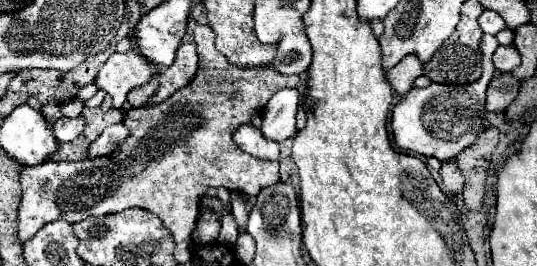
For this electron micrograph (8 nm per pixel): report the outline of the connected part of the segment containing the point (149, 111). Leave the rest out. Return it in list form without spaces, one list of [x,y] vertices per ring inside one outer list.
[[[198,25],[194,29],[194,41],[198,47],[198,73],[190,85],[172,93],[164,103],[152,107],[130,109],[124,113],[124,125],[128,127],[128,139],[120,143],[116,155],[100,155],[96,159],[84,161],[50,161],[36,167],[24,167],[20,173],[22,183],[22,203],[18,207],[18,239],[30,239],[40,227],[50,221],[64,219],[68,223],[82,221],[90,215],[104,217],[110,213],[120,213],[128,207],[148,209],[158,215],[164,227],[168,227],[176,243],[188,241],[192,227],[196,227],[196,209],[204,197],[204,187],[224,185],[230,191],[242,191],[250,197],[258,195],[260,189],[280,181],[279,163],[256,159],[240,151],[232,139],[236,127],[248,125],[256,113],[262,113],[270,97],[286,87],[298,87],[300,75],[280,75],[272,67],[240,69],[226,61],[222,53],[214,47],[214,31],[208,25]]]

